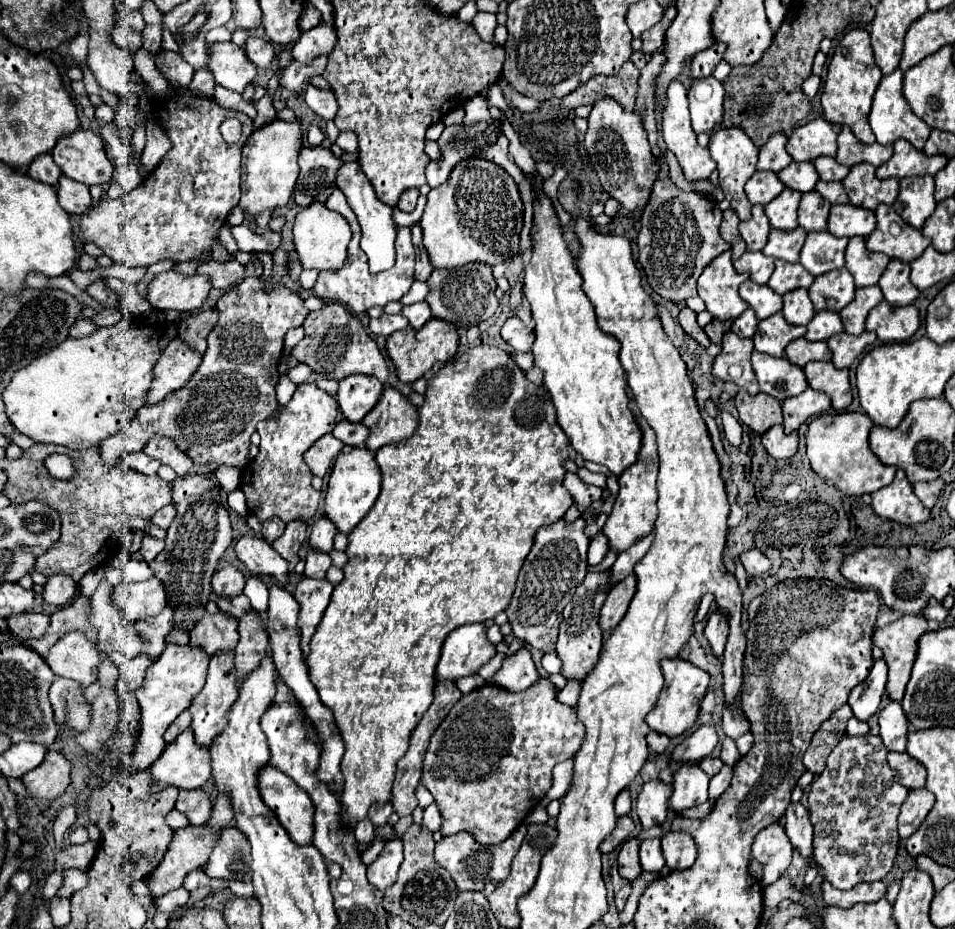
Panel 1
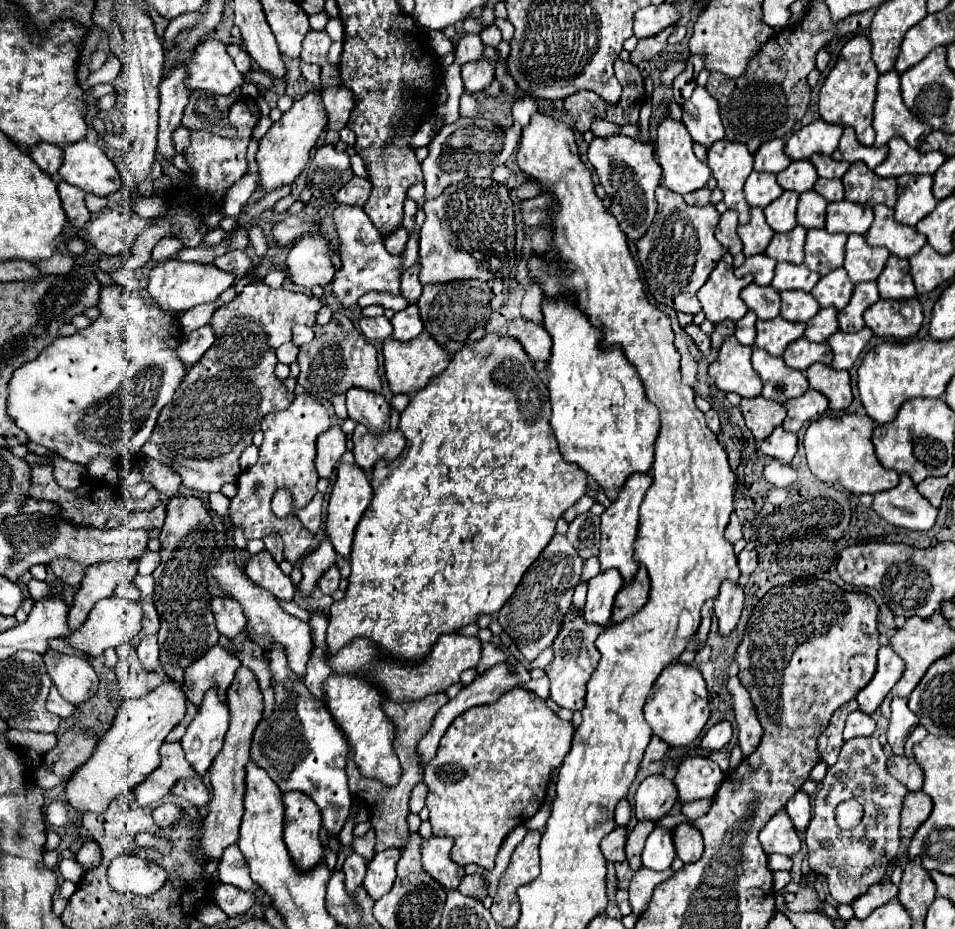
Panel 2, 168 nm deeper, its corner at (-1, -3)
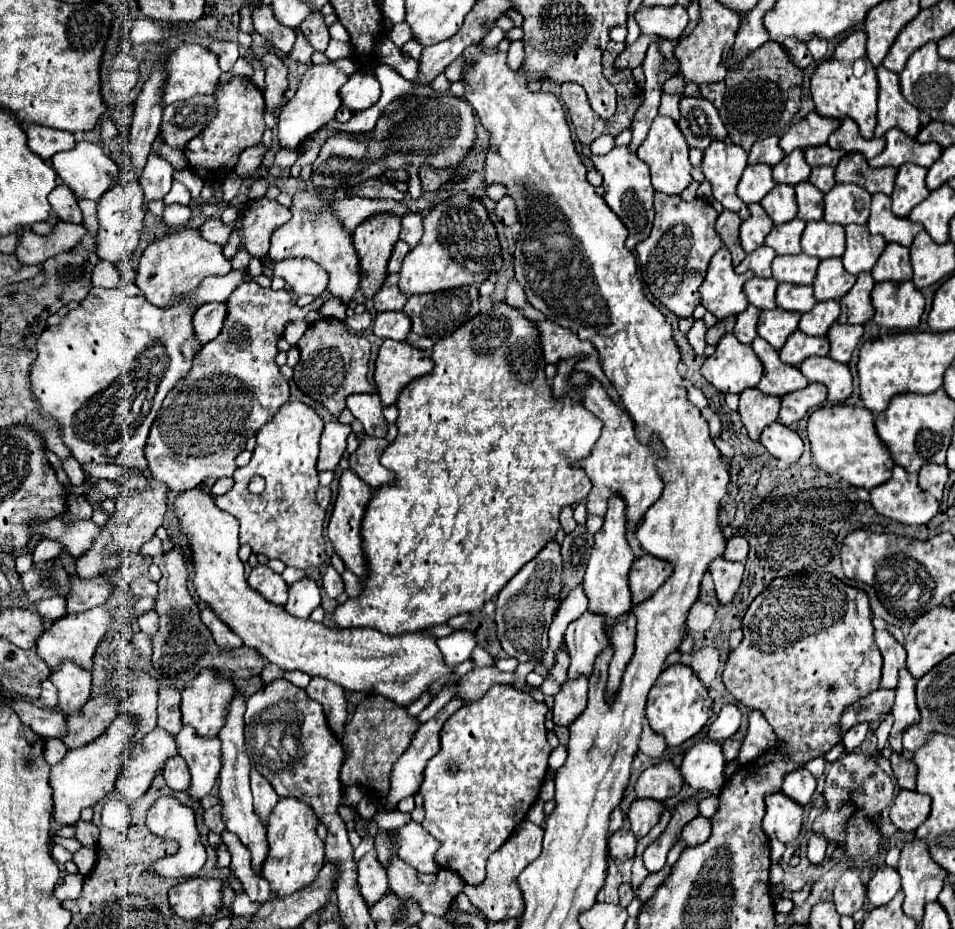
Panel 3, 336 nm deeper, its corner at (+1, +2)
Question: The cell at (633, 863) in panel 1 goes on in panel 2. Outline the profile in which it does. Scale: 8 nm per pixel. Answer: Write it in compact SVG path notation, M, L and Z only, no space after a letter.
M638 822L636 828L628 834L626 840L626 860L628 866L632 870L638 870L642 866L642 850L644 850L644 842L650 836L650 832L654 830L654 822Z

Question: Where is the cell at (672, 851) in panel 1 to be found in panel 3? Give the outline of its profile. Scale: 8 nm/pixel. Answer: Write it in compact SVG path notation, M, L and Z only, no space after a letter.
M698 817L698 819L692 819L690 823L684 825L682 829L682 839L686 841L686 845L694 847L694 845L700 845L704 841L708 841L710 837L710 819L708 817Z

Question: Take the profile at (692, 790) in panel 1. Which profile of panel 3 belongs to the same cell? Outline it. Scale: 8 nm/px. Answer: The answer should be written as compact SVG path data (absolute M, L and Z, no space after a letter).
M696 743L684 757L682 761L682 775L684 781L694 789L706 789L712 795L718 795L724 787L724 753L720 743Z

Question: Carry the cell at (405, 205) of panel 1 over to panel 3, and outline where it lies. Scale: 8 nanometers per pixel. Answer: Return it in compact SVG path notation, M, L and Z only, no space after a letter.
M408 213L402 219L402 231L400 231L400 239L404 243L408 243L410 247L418 245L422 237L422 217L418 213Z

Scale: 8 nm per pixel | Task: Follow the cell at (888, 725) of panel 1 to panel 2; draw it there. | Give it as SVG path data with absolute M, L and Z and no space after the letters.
M894 698L890 708L892 708L892 714L890 714L886 738L894 754L904 754L904 744L910 732L914 730L914 726L918 726L918 716L910 712L906 698Z

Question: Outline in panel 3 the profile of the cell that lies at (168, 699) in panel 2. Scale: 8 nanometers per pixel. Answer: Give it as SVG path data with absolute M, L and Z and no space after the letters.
M118 717L98 739L94 739L92 743L88 743L84 747L70 749L60 763L50 767L50 785L54 789L54 821L58 825L76 825L80 819L78 815L84 807L96 805L102 797L106 797L108 793L114 791L114 779L118 777L118 771L122 767L122 753L130 745L132 735L134 735L134 721L130 717Z

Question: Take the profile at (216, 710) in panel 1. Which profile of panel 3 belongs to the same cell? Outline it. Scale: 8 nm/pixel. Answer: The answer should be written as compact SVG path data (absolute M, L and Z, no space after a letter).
M182 727L180 733L176 735L178 743L178 753L184 757L184 761L190 767L190 787L186 793L194 799L200 801L202 797L210 795L218 771L222 769L220 763L220 751L218 751L218 739L202 739L190 731L190 727Z

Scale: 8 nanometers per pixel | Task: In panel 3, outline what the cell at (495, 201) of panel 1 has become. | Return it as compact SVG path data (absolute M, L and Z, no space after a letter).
M454 193L424 217L422 241L406 255L398 287L408 297L448 291L464 285L478 287L490 273L498 273L500 269L500 243L486 209L468 193Z

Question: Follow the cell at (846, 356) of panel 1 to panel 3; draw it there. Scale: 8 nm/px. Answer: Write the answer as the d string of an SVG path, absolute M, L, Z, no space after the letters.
M834 323L828 331L830 341L830 357L840 363L848 363L852 357L852 351L856 349L864 329L862 325L842 325Z

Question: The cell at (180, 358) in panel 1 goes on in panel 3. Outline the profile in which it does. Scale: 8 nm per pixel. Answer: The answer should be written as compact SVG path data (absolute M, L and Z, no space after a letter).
M206 303L194 315L194 331L202 343L212 341L224 327L228 315L226 303Z

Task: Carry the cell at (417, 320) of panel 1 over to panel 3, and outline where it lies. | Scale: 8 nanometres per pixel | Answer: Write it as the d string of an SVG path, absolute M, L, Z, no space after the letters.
M390 311L390 313L376 313L372 331L380 339L394 339L394 341L406 341L410 333L410 319L406 319L404 311Z

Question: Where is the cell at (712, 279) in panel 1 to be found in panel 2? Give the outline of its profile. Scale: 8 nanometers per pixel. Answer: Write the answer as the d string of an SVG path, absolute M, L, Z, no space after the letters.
M726 256L708 276L706 284L698 292L698 300L706 314L706 320L718 324L722 320L740 320L748 306L740 300L740 290L752 282L752 276L736 278L732 268L732 256Z

